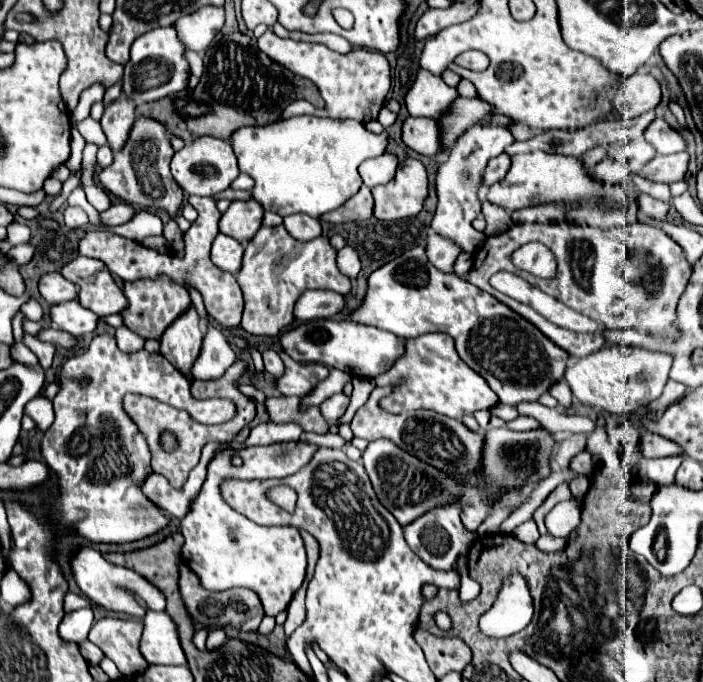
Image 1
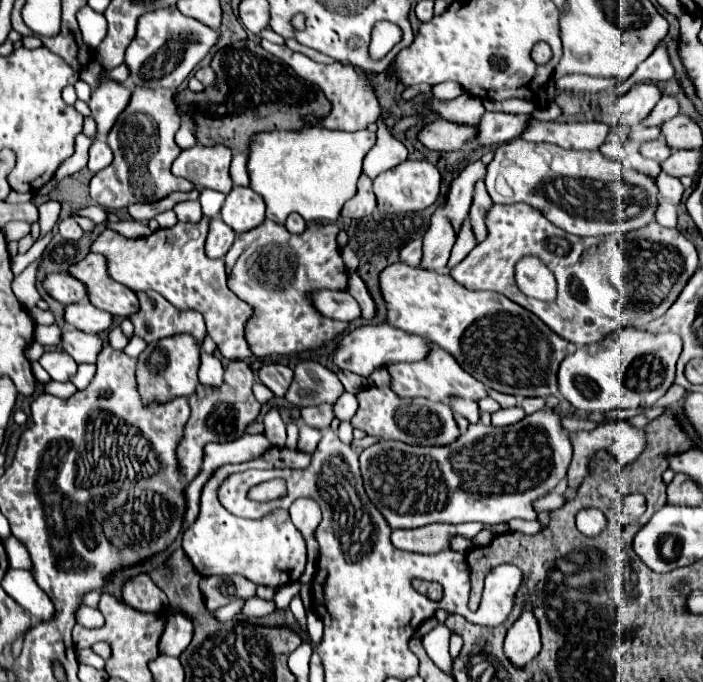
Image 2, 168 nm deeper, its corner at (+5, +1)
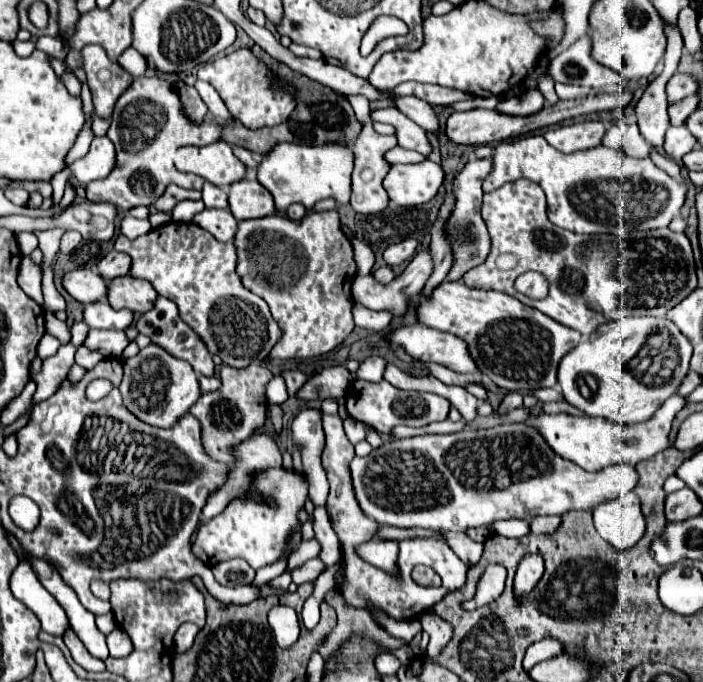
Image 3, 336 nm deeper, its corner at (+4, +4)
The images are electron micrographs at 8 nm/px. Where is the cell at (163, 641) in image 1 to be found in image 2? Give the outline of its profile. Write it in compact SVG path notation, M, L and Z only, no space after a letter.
M170 611L160 639L160 655L178 657L190 645L192 635L194 635L192 621L180 611Z

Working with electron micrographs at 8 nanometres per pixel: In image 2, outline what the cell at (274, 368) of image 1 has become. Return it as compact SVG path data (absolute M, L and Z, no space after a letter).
M268 363L268 365L264 365L260 369L258 377L268 389L274 391L274 395L278 399L282 399L286 395L286 391L288 391L292 379L294 379L294 371L290 367L286 367L286 365L280 365L280 363Z

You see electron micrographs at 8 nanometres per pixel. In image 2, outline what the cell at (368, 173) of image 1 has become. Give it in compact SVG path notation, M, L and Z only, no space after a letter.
M382 119L377 121L377 126L378 141L364 159L364 173L370 179L376 179L380 173L396 167L398 163L406 161L406 157L408 157L408 149L394 135L390 135L390 131L382 123Z

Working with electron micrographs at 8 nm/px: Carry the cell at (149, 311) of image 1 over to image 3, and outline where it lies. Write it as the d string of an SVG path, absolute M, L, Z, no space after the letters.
M157 296L155 306L153 306L149 312L141 314L141 316L135 320L135 328L137 328L141 334L149 336L151 342L163 346L169 354L187 360L187 362L193 366L195 372L205 374L205 376L213 376L213 368L215 368L215 366L213 366L211 354L209 354L205 342L197 336L197 332L195 332L193 328L189 328L189 326L181 320L181 316L179 316L179 312L177 312L177 306L175 306L169 298Z

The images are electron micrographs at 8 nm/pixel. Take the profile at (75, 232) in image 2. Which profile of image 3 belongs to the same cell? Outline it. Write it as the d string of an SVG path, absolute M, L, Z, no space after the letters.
M67 230L67 232L63 234L63 238L61 238L61 252L65 252L65 254L73 252L73 248L75 248L79 242L81 242L81 234L79 234L77 230Z

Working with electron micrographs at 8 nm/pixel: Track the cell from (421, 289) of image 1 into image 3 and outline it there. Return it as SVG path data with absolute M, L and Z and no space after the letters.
M443 282L429 296L419 294L417 320L467 342L469 354L483 376L505 390L531 392L557 384L559 360L579 344L581 334L565 328L543 312L525 306L505 292L473 290L463 282Z

